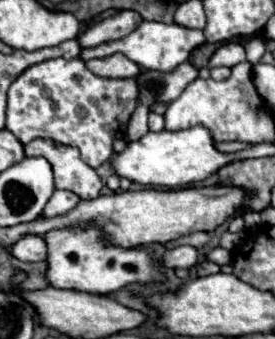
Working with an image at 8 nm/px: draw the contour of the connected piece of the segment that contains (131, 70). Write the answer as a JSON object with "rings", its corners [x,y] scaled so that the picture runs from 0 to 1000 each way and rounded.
{"rings":[[[440,156],[375,168],[375,174],[331,174],[331,180],[309,180],[309,192],[345,221],[396,227],[396,233],[411,233],[411,227],[491,227],[513,215],[513,204]]]}

